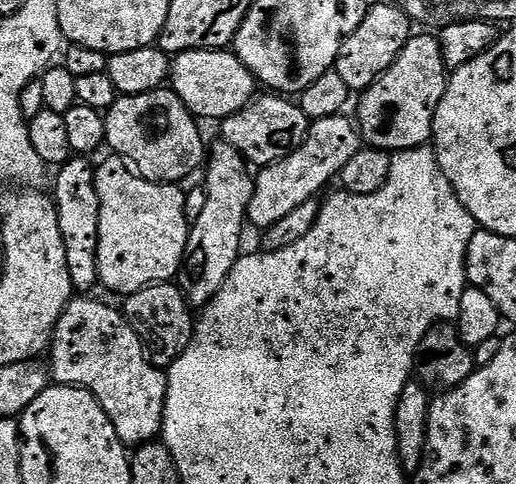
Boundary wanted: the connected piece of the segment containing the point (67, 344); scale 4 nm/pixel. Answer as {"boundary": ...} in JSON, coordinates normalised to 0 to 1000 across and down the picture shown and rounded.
{"boundary":[[[153,610],[136,622],[107,678],[95,769],[112,793],[174,804],[248,924],[302,909],[316,890],[324,775],[295,750],[277,705],[229,636]]]}

